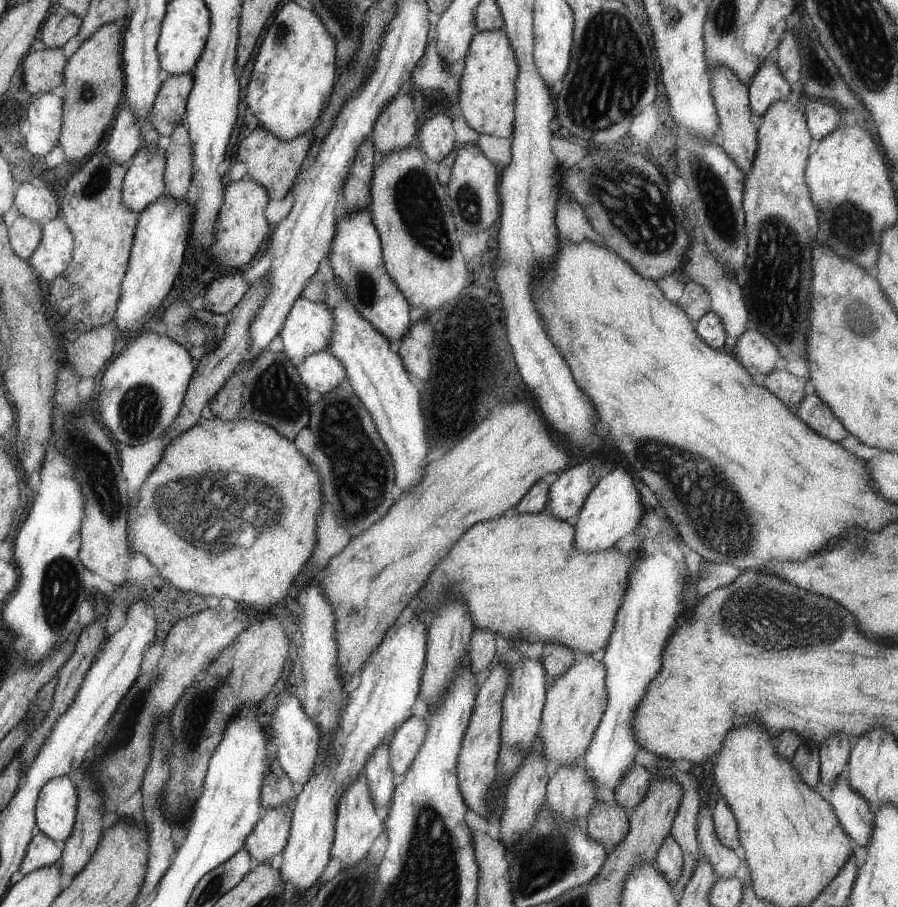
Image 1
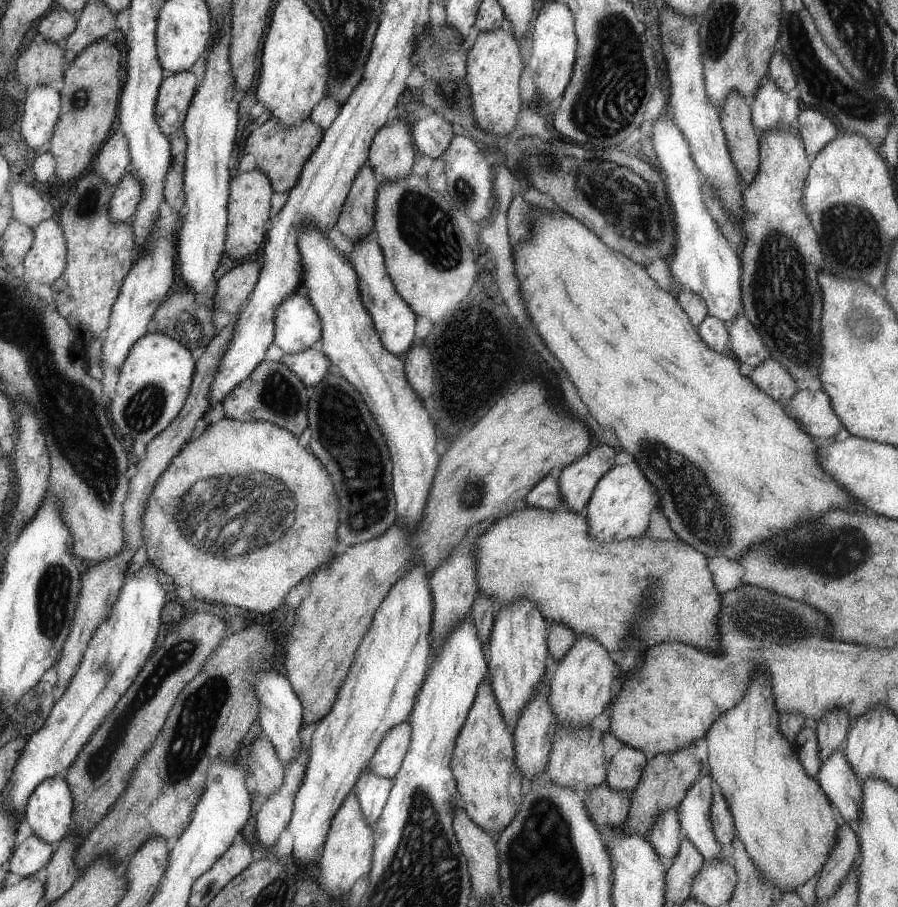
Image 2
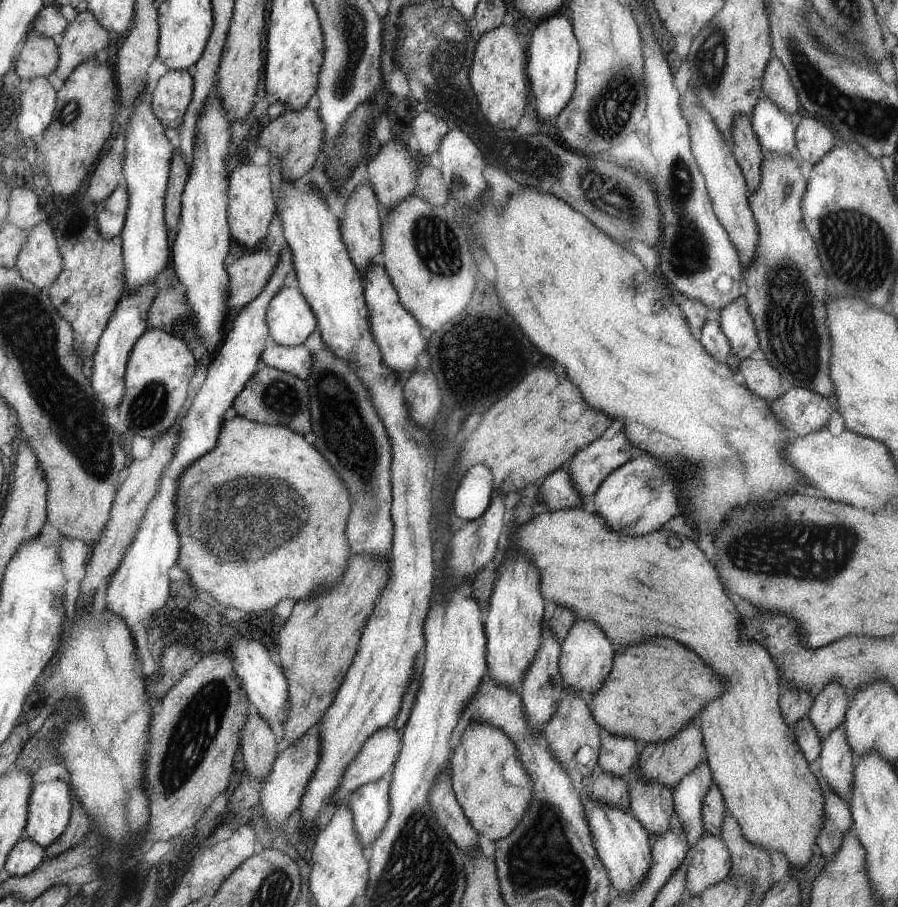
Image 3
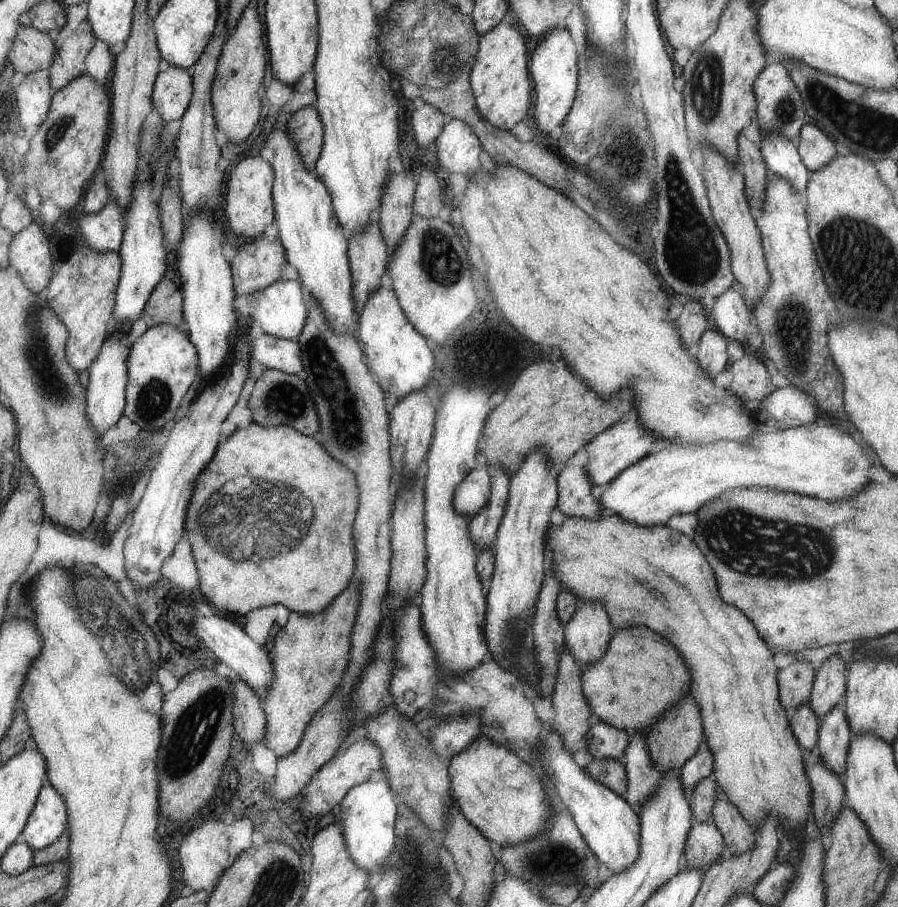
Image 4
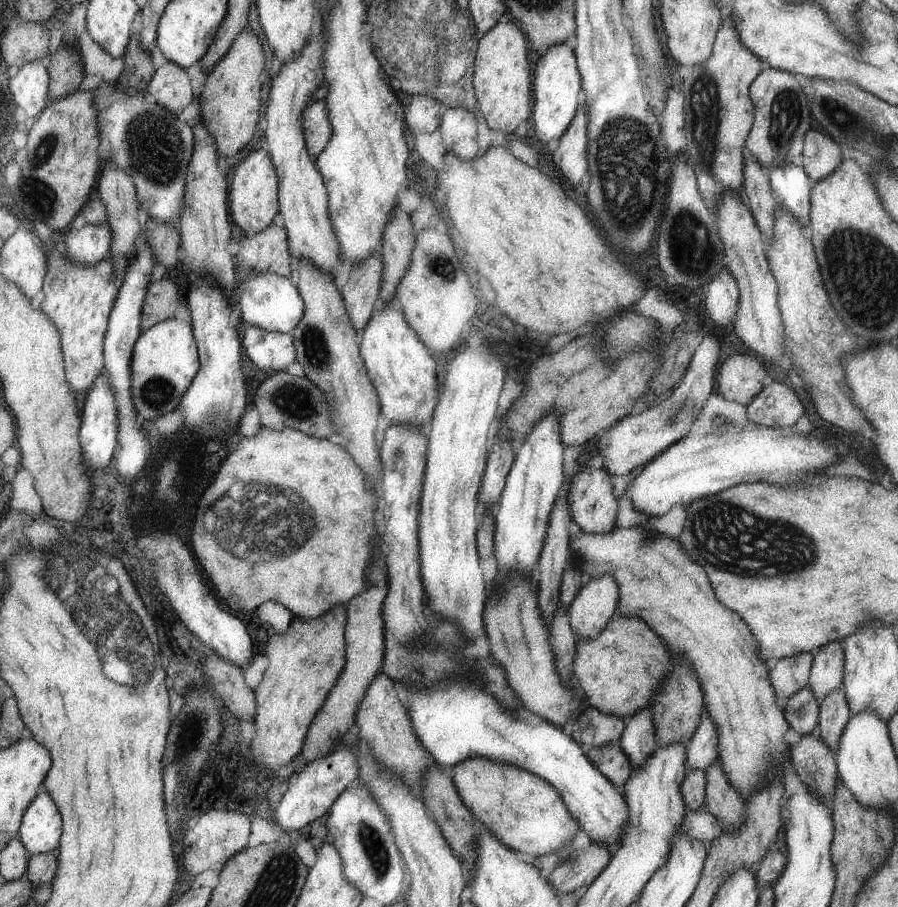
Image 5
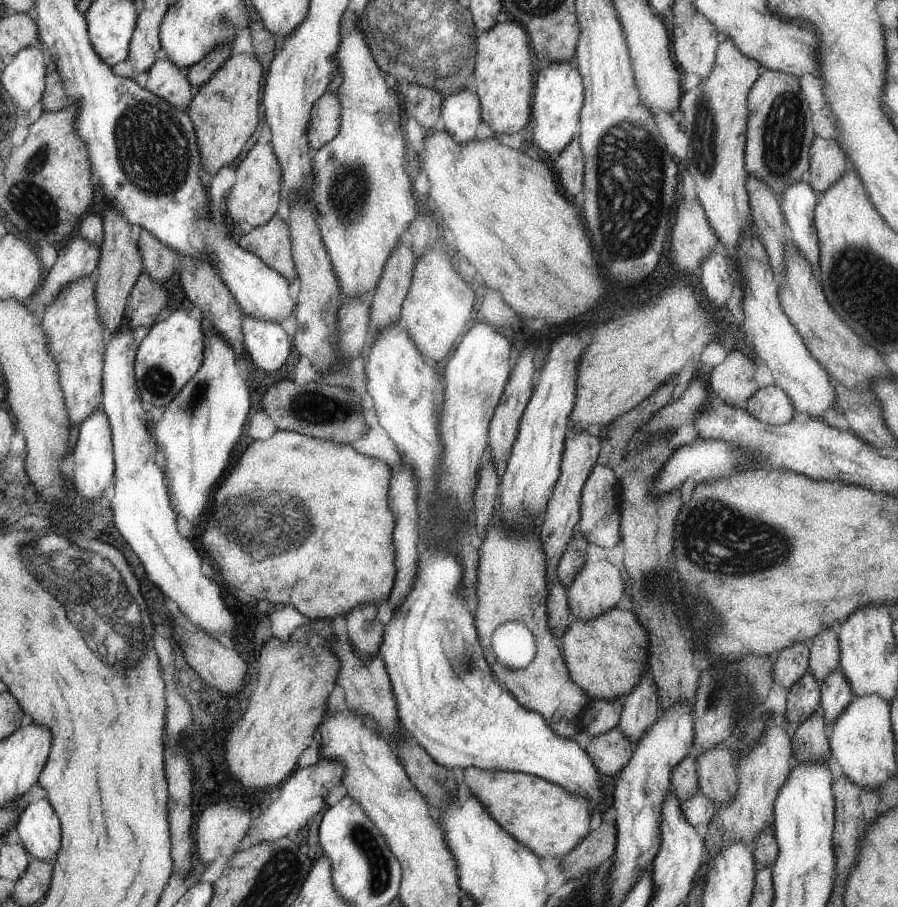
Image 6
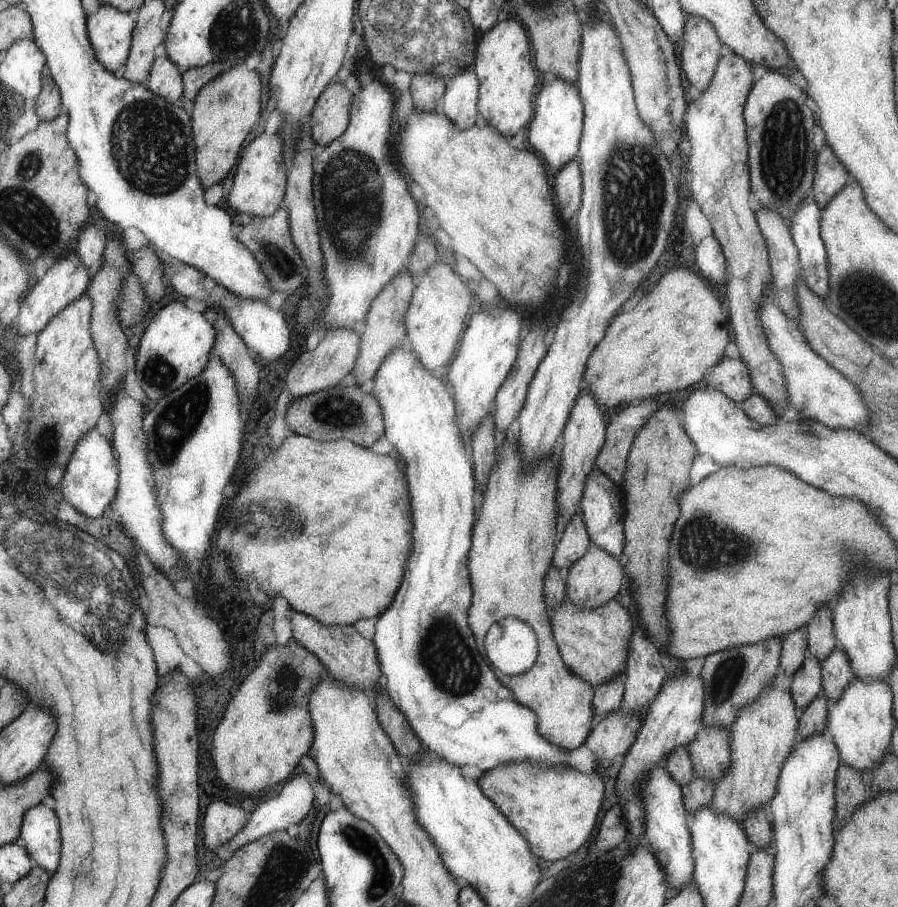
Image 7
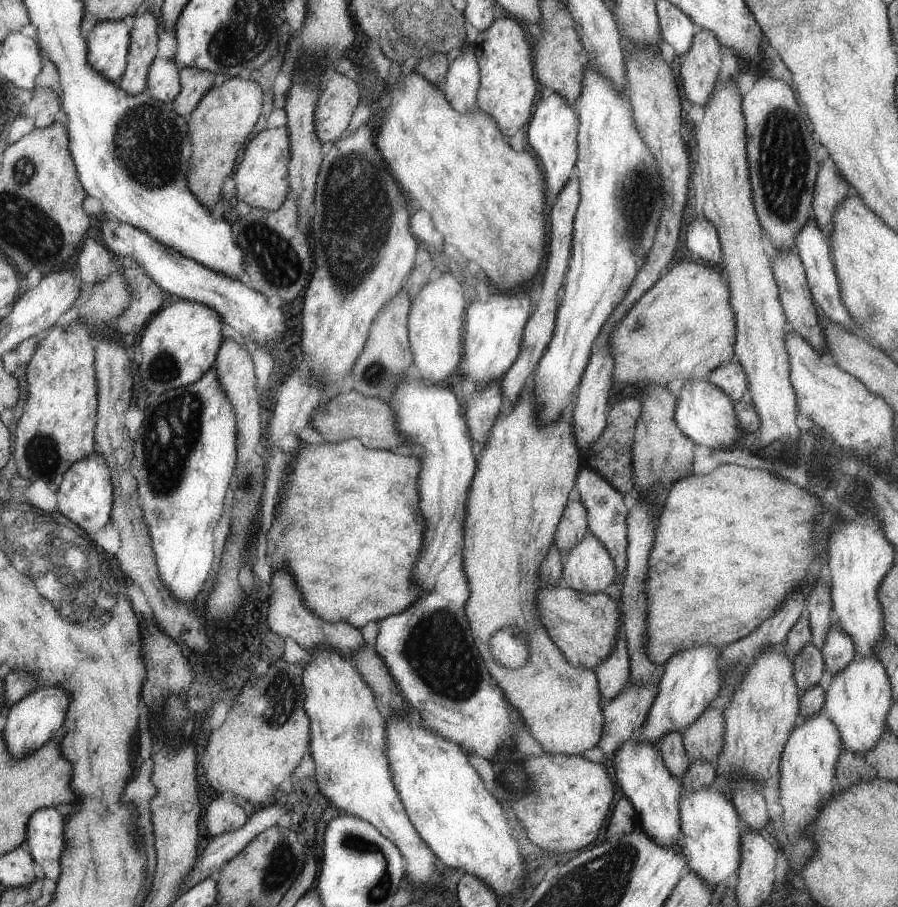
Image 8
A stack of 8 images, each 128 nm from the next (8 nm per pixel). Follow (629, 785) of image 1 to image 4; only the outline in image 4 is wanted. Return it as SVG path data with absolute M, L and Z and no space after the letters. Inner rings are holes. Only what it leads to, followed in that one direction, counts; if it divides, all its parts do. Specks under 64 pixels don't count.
M600 721L589 729L588 750L594 759L623 760L626 746L631 740L630 733L613 728Z

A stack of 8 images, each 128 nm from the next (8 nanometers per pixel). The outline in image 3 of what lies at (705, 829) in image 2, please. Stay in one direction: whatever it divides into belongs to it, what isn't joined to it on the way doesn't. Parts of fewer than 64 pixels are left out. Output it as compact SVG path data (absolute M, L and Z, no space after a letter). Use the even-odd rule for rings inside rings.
M704 760L672 789L675 820L678 820L680 826L687 832L690 847L706 831L701 809L713 784L712 770Z

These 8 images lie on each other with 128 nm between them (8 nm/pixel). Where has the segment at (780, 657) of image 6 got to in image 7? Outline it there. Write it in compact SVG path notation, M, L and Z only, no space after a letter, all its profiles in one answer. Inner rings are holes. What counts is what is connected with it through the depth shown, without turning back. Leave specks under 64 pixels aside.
M805 628L785 636L782 639L780 671L788 677L794 676L805 664L808 650L808 631Z

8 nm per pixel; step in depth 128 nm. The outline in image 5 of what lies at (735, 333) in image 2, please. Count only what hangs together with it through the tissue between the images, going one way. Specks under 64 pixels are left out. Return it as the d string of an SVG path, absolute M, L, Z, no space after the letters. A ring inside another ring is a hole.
M726 266L719 271L716 277L707 282L705 291L706 310L710 318L720 326L733 323L738 311L739 289L736 280Z

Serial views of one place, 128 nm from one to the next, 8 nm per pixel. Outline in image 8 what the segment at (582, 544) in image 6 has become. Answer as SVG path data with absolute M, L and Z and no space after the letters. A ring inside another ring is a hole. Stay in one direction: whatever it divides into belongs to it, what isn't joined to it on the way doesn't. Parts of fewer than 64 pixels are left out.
M570 500L566 505L564 516L561 518L560 524L557 526L557 534L554 545L561 555L570 554L570 550L574 550L574 546L586 538L587 527L587 510L581 501Z

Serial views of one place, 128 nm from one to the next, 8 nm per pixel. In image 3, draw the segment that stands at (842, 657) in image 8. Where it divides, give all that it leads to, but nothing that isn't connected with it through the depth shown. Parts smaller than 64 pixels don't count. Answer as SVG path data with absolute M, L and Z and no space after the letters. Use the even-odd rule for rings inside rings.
M838 726L822 740L820 774L832 791L849 802L857 757L848 742L844 726Z

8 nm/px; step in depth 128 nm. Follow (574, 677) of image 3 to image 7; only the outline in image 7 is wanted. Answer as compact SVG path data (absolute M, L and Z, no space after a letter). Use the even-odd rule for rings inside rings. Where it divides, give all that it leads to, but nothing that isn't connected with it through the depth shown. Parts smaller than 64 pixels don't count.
M591 546L588 552L569 568L566 586L567 600L574 606L580 606L586 610L586 608L600 608L608 602L618 600L629 588L629 578L627 574L624 574L624 570L620 568L620 562L614 556L604 552L604 549L600 550Z

